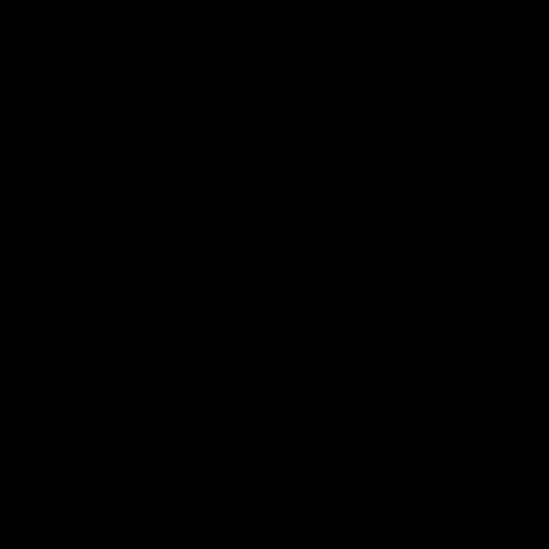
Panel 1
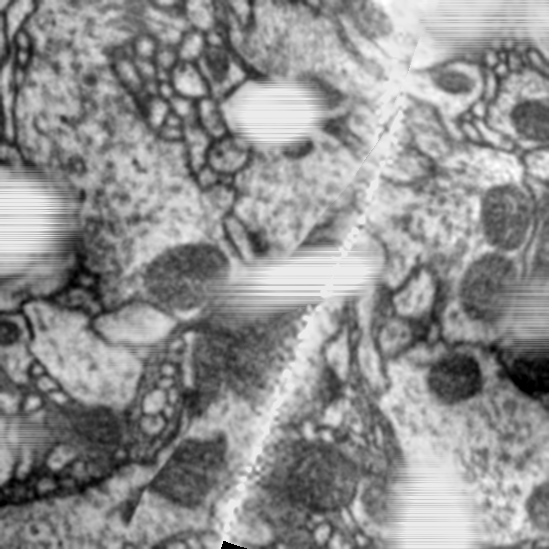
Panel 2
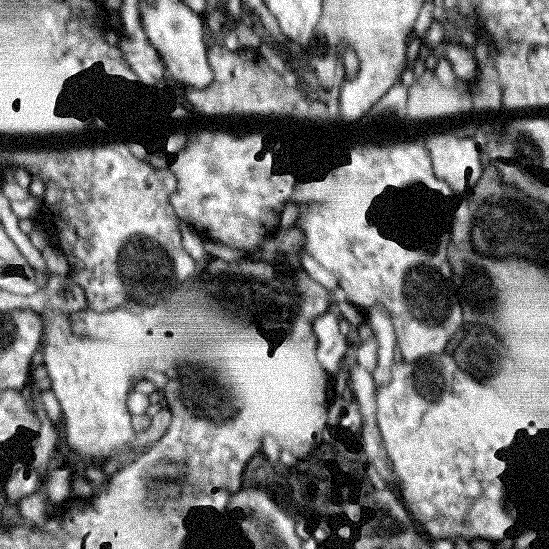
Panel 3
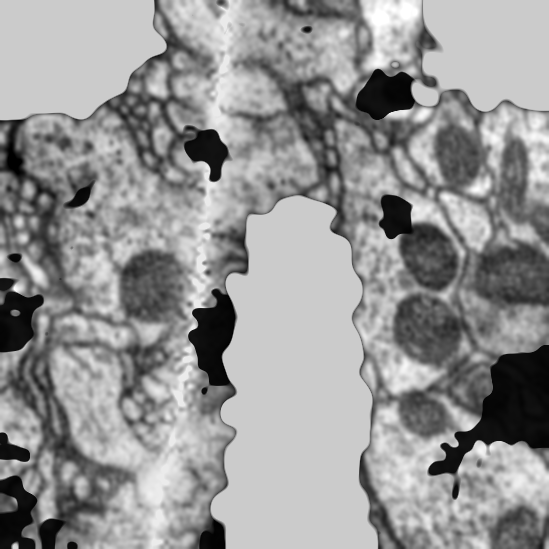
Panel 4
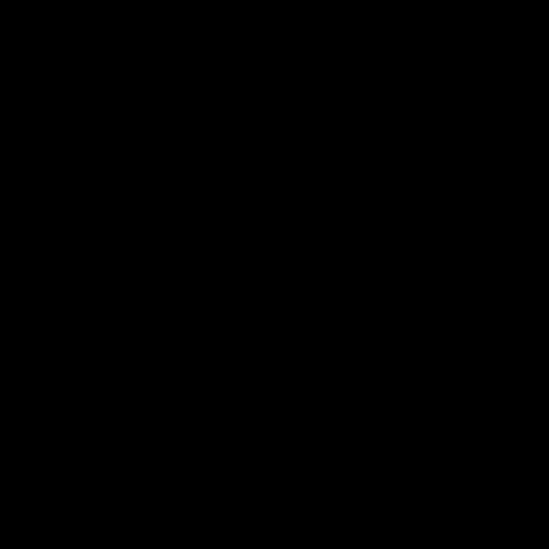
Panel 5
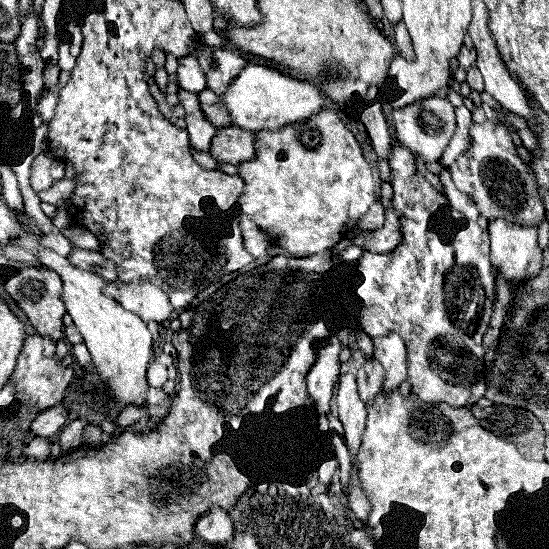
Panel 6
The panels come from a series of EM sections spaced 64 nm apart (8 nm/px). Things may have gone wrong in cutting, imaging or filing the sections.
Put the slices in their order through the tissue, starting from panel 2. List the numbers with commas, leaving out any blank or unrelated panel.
2, 6, 3, 4

